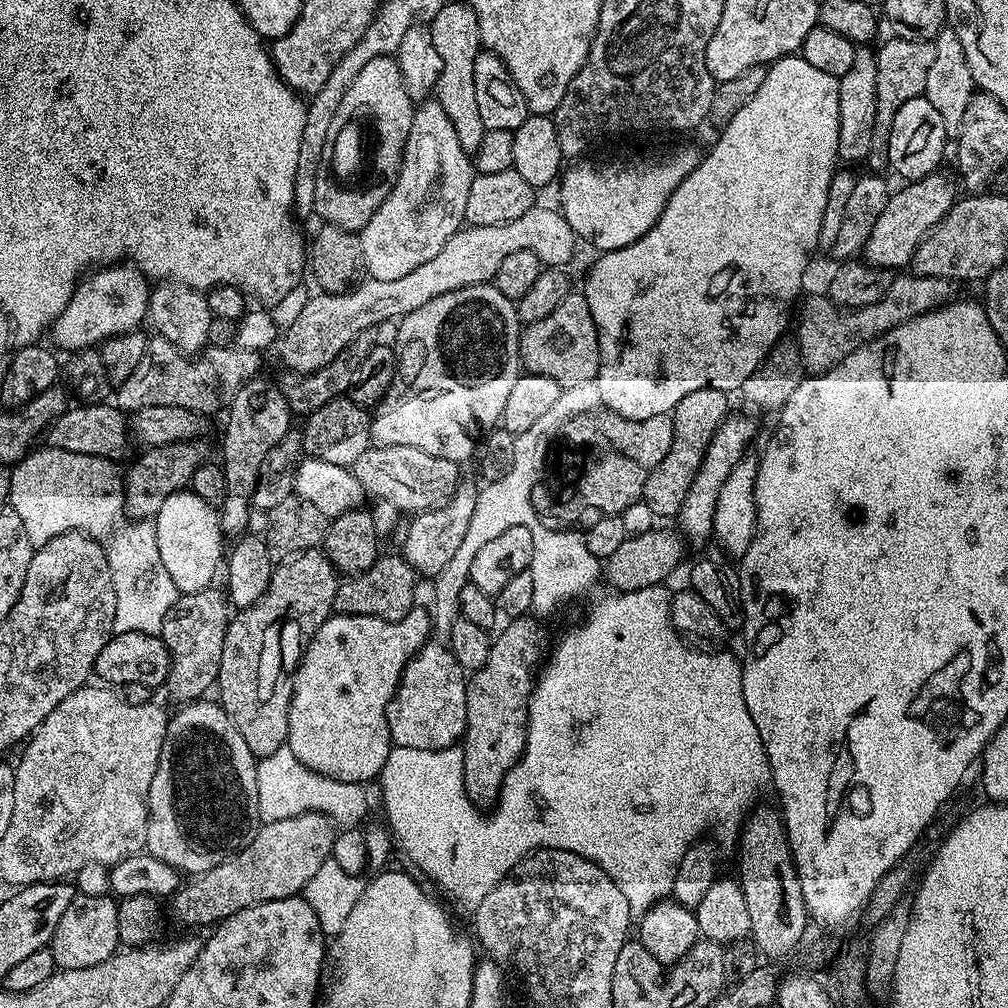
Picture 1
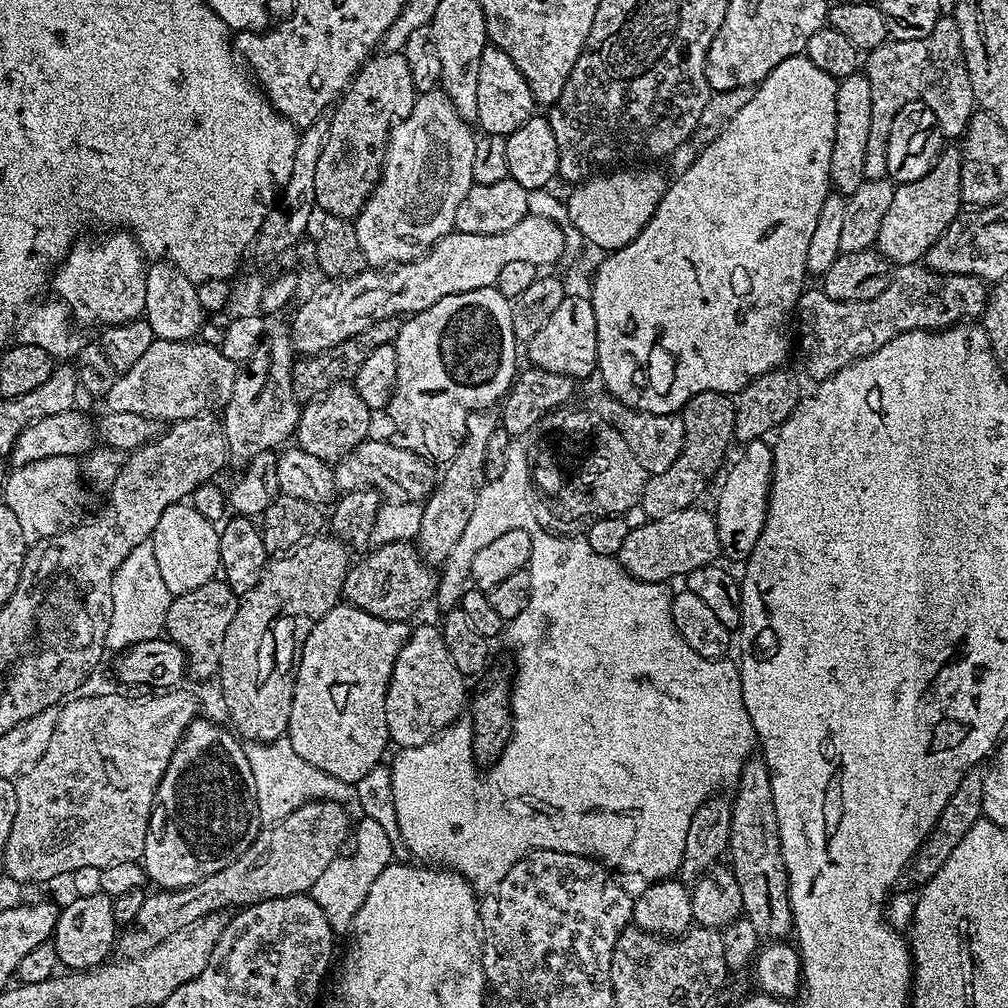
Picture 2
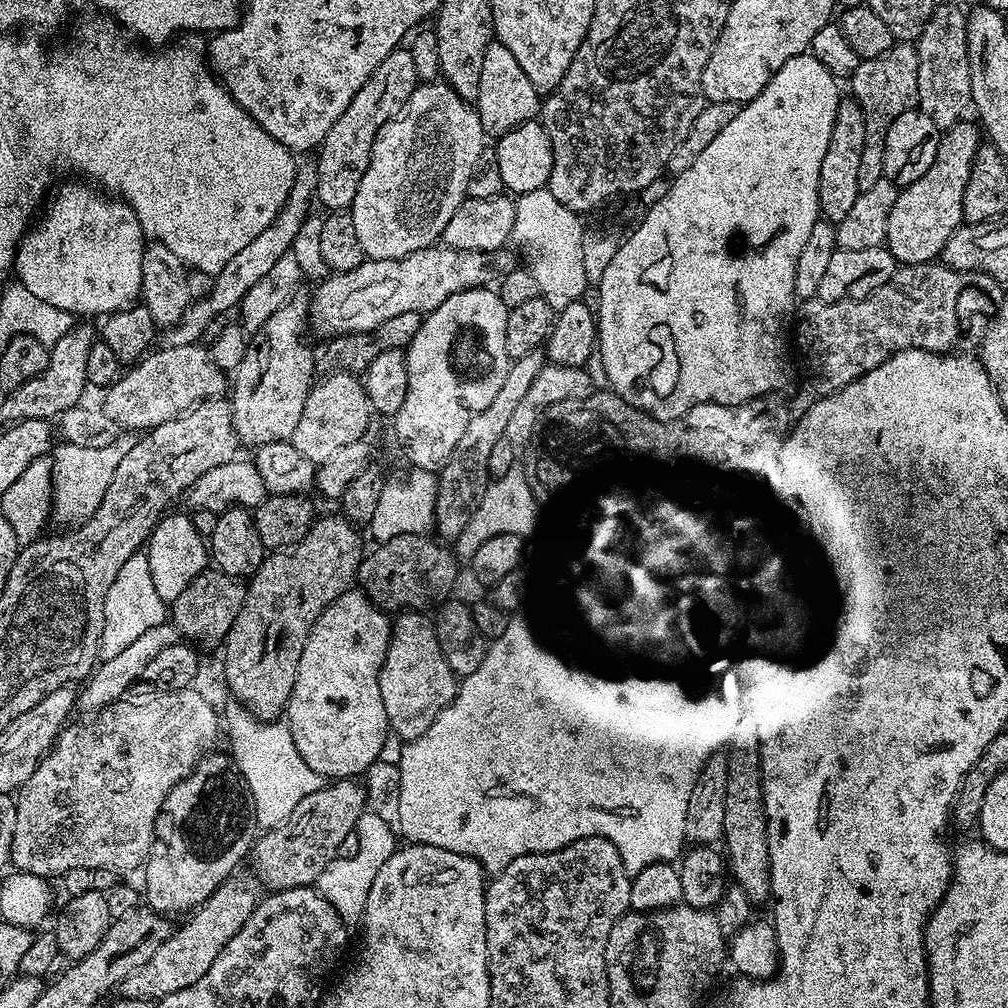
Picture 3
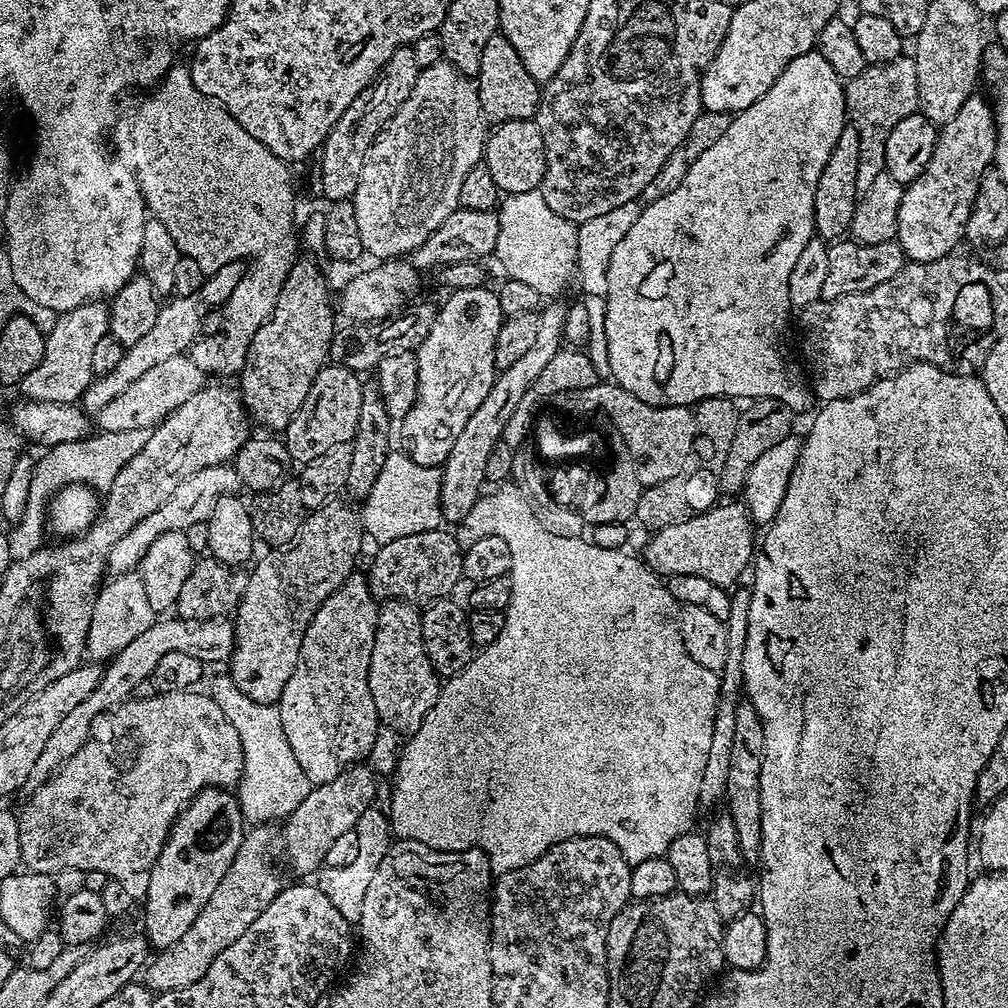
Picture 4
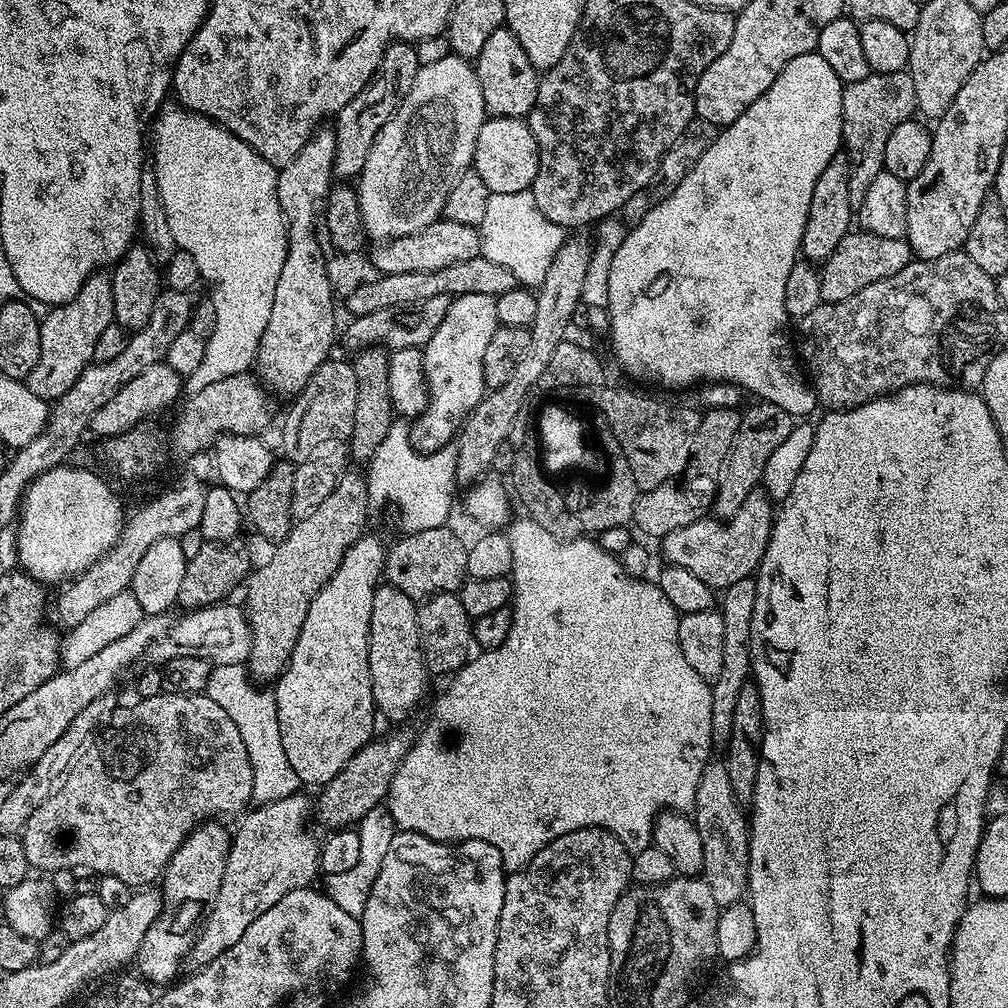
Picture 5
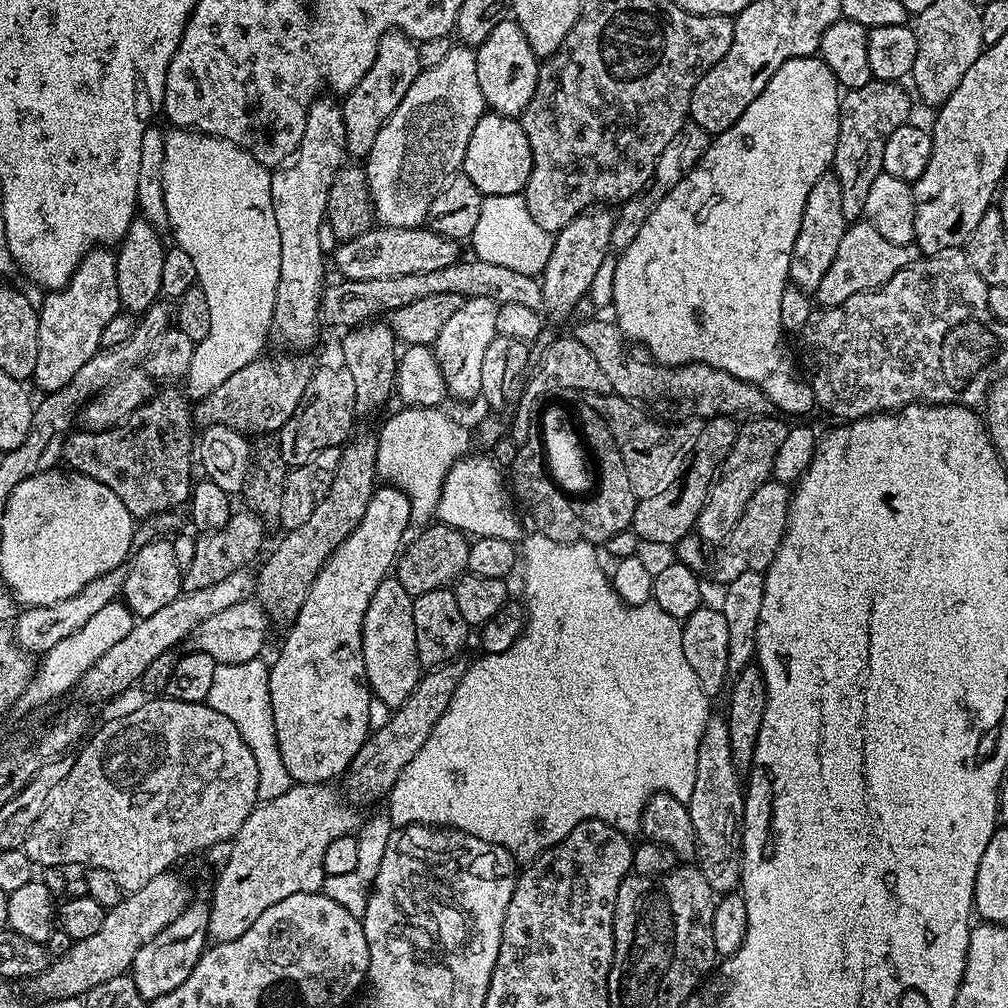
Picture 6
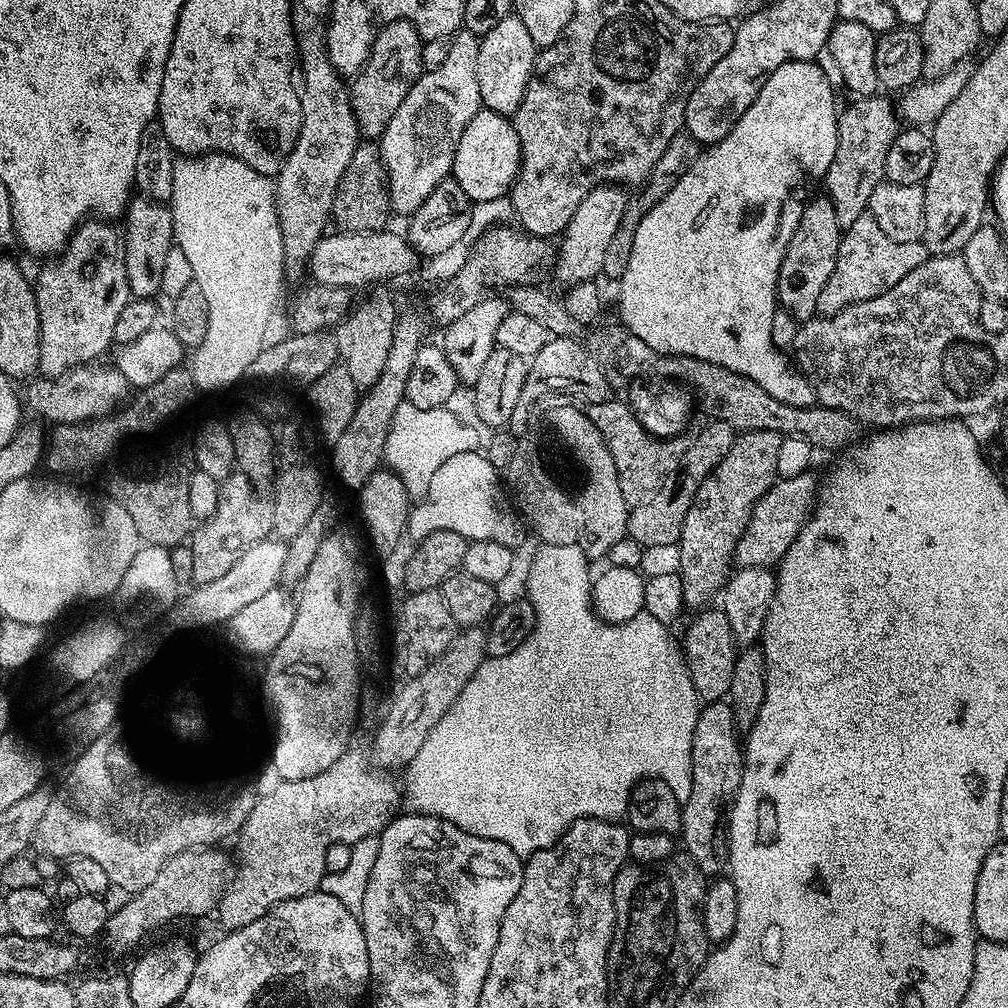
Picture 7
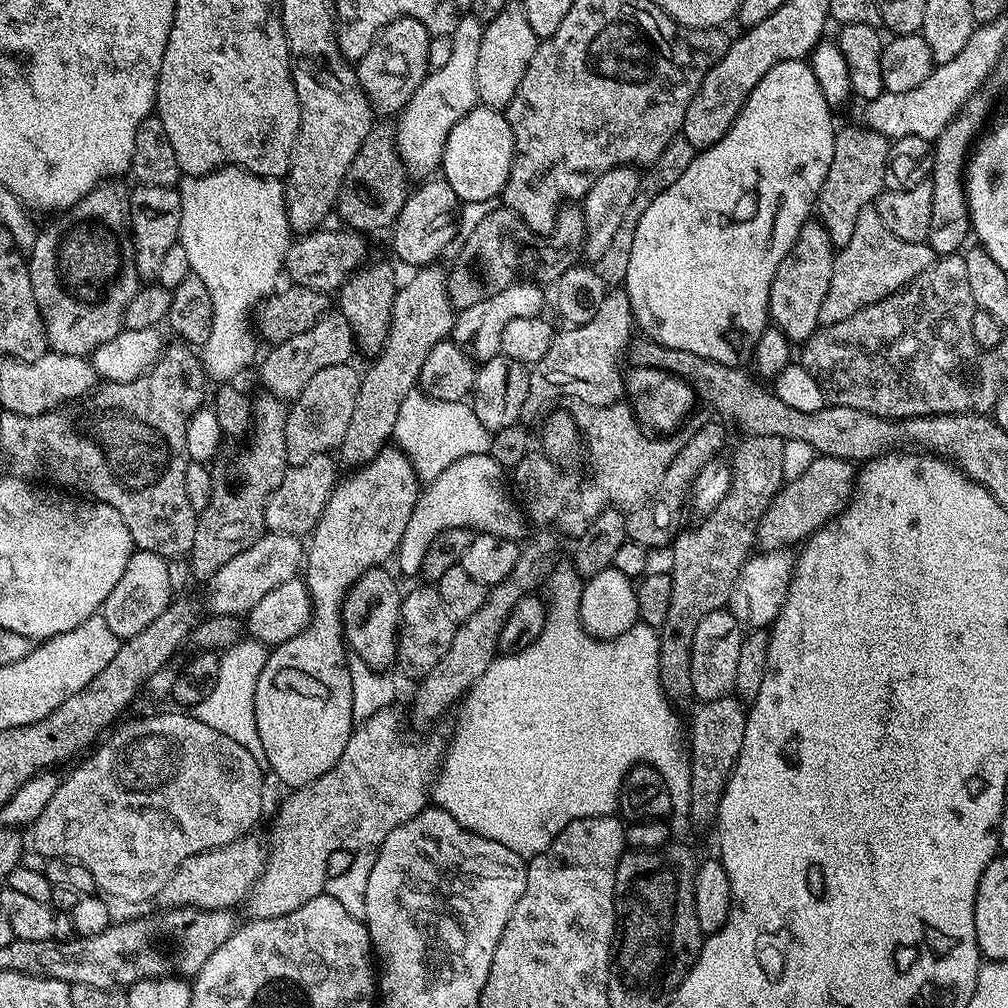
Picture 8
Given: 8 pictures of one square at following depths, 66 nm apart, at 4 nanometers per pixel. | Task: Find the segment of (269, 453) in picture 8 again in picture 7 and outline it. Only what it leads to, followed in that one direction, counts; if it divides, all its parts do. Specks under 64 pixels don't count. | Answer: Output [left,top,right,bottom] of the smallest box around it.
[191,471,272,585]

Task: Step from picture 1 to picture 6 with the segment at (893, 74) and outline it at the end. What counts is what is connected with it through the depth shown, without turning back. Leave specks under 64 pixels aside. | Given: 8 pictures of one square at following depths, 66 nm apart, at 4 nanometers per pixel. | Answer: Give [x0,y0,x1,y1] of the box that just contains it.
[834,79,913,222]

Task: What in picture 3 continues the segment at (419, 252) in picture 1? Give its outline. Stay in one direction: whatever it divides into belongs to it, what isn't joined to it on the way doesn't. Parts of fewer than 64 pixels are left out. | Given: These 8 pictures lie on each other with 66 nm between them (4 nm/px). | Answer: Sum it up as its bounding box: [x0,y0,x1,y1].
[351,82,486,260]

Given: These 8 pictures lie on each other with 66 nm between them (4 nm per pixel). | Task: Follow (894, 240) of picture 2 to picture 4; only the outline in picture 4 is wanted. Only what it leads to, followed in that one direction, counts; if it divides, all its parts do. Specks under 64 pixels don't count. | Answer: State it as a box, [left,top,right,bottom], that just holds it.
[896,94,996,262]

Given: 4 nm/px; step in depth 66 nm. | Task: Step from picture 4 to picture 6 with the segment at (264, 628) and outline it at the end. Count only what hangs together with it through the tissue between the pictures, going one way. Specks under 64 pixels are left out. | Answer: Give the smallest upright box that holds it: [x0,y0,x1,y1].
[254,435,378,621]

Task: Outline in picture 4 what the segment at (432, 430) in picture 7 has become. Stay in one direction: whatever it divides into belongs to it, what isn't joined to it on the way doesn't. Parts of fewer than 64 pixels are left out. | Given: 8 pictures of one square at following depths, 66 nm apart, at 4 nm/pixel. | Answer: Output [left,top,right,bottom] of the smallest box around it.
[362,450,441,545]

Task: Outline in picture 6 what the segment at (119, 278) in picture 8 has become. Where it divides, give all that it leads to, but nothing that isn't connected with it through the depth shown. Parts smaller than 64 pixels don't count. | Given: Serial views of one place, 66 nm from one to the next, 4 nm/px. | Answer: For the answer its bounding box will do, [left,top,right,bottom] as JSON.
[32,246,122,393]

